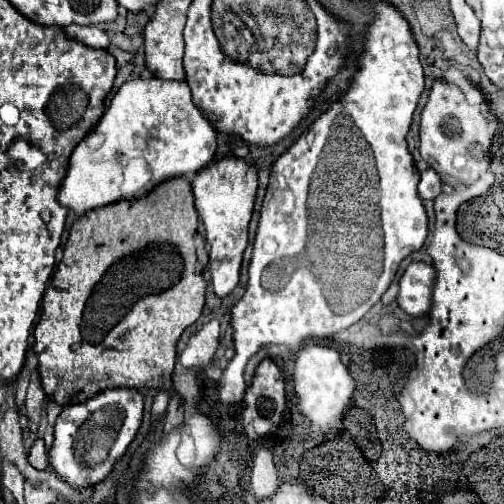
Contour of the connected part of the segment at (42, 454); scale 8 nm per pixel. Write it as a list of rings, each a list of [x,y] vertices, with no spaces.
[[[38,437],[38,439],[32,443],[32,447],[30,447],[30,451],[28,451],[28,461],[30,461],[30,465],[36,467],[36,469],[46,469],[46,445],[44,445],[42,437]]]

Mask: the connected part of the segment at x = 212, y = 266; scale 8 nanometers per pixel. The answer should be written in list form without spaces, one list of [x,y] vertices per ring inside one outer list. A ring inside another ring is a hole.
[[[220,159],[208,165],[192,181],[196,211],[206,229],[206,241],[210,243],[208,269],[212,275],[212,289],[218,297],[226,297],[240,281],[242,253],[248,245],[248,223],[254,209],[254,197],[258,187],[258,175],[254,167],[248,167],[242,159]]]

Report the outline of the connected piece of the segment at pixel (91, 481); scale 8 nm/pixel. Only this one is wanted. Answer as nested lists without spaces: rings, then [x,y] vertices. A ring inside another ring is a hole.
[[[108,389],[108,393],[96,395],[94,399],[64,407],[56,419],[50,447],[50,465],[56,475],[74,489],[102,483],[134,441],[142,425],[142,409],[144,397],[136,389]]]

